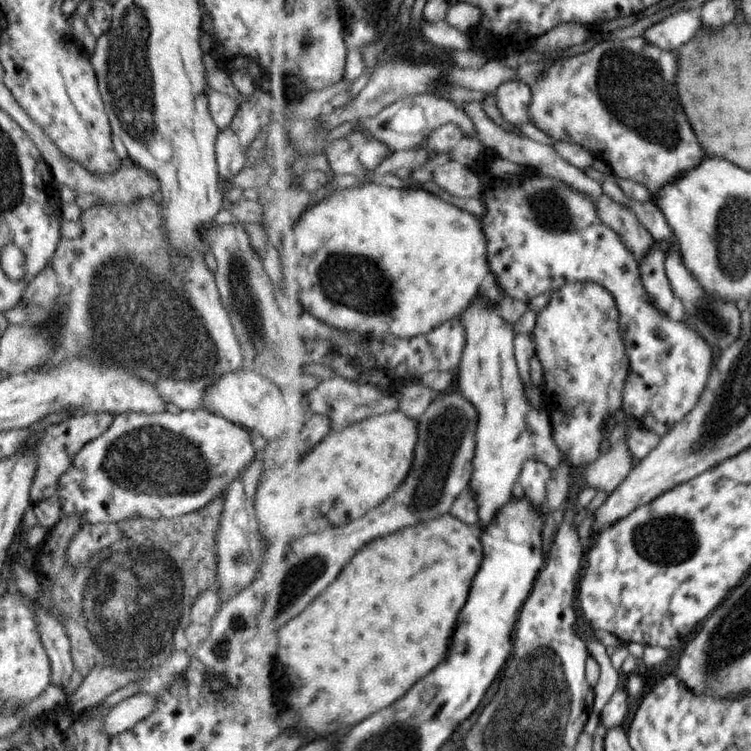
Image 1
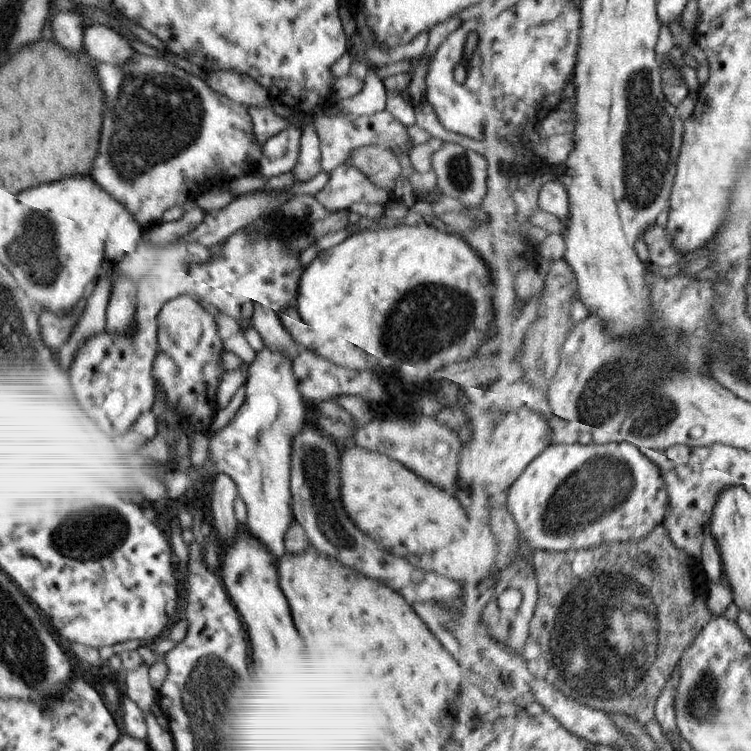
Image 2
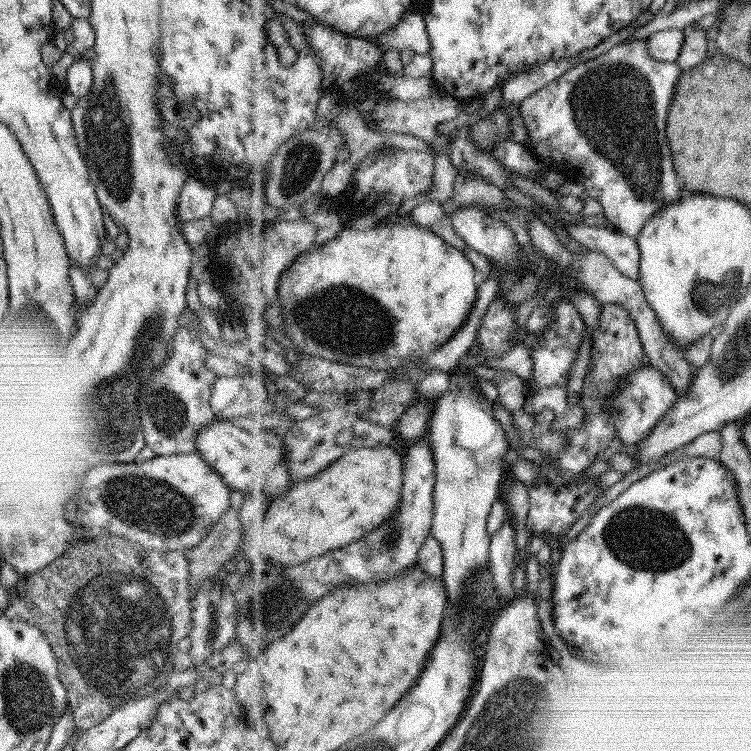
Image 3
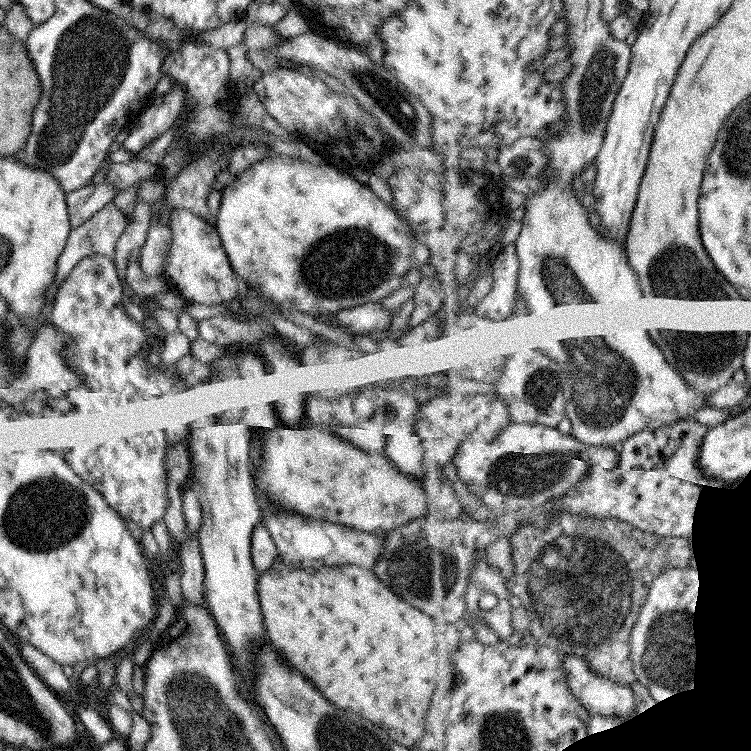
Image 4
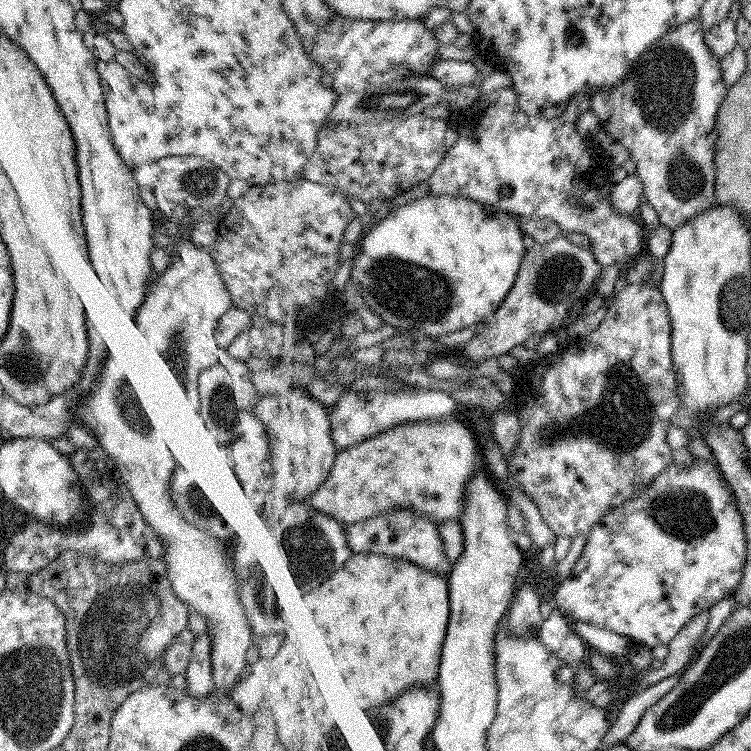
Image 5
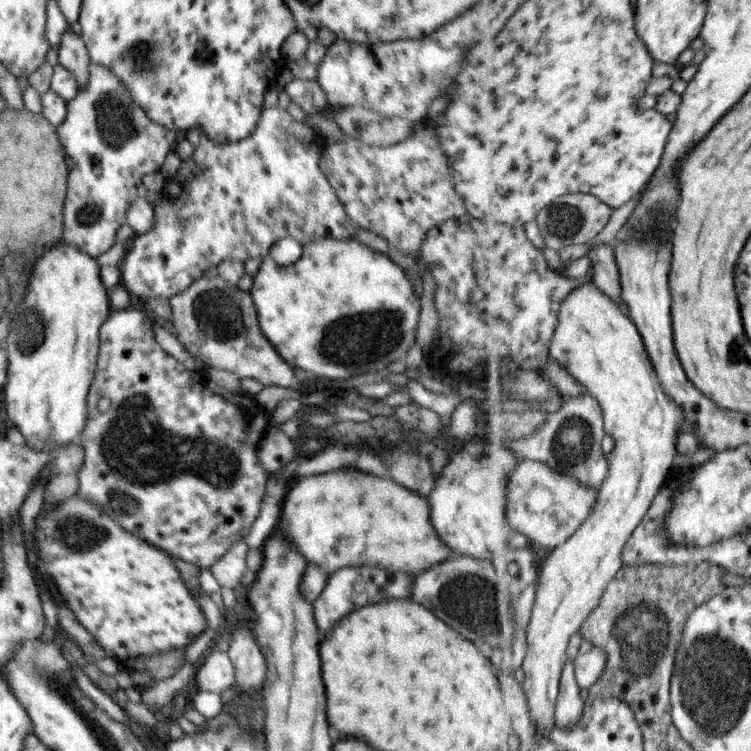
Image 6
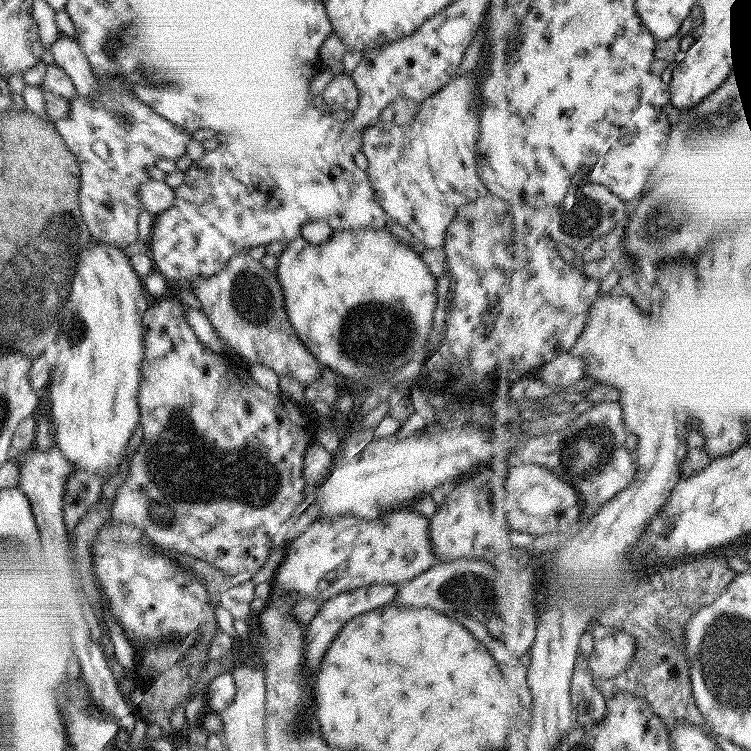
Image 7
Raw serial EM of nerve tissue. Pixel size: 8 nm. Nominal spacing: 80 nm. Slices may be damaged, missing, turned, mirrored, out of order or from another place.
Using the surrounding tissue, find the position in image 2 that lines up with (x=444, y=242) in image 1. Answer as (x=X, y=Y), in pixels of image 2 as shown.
(x=346, y=282)

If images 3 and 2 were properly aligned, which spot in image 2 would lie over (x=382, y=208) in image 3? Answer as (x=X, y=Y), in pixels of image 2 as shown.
(x=379, y=213)

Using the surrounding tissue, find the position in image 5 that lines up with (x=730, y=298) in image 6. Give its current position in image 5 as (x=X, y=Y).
(x=17, y=295)

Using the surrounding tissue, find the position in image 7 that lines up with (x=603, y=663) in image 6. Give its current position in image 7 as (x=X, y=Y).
(x=620, y=653)

